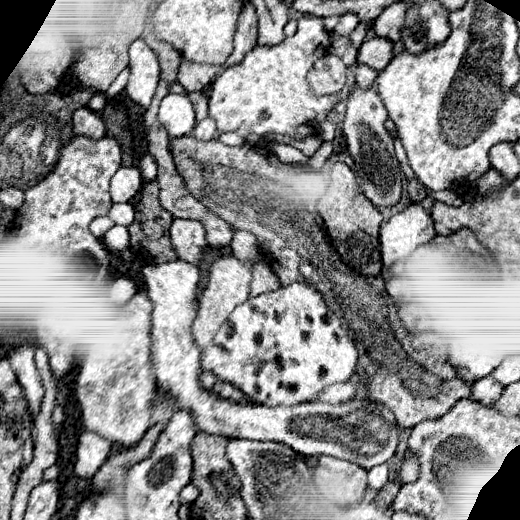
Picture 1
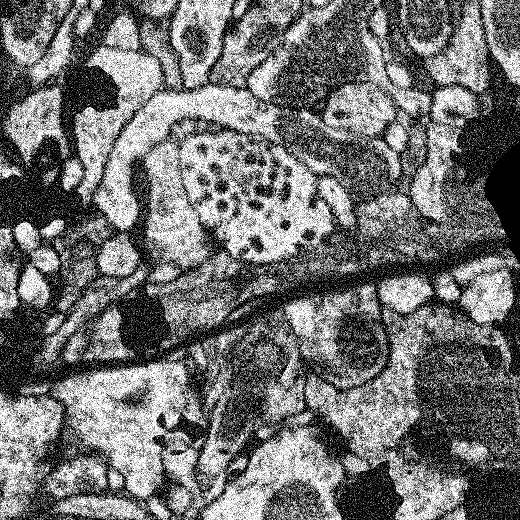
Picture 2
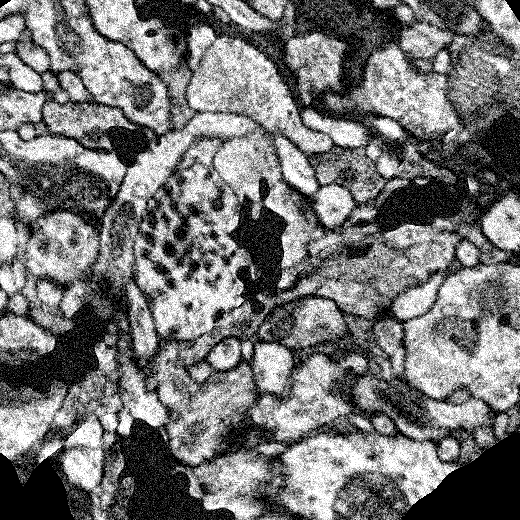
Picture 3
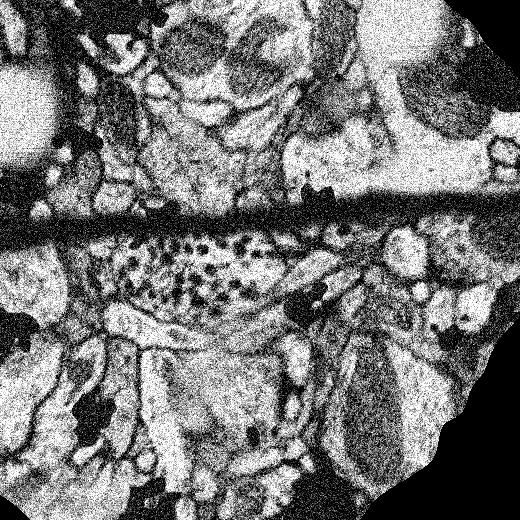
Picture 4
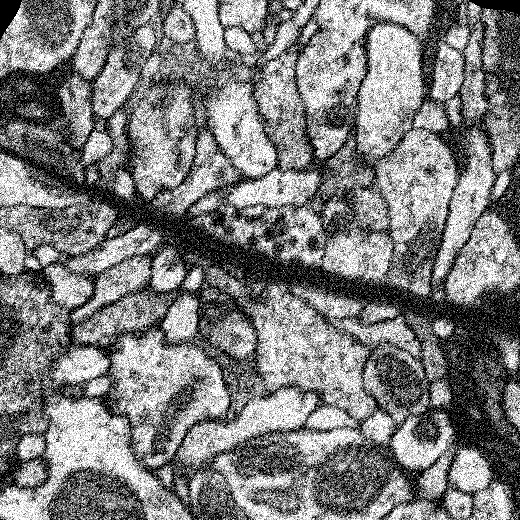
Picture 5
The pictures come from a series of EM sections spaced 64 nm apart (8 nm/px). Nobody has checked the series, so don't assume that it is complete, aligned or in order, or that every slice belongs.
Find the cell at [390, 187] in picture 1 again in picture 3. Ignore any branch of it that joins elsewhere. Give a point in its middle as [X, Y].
[412, 413]

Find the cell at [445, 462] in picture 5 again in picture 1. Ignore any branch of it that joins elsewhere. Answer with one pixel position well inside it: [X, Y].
[193, 76]

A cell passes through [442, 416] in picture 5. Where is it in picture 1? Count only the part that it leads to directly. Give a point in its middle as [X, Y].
[175, 112]

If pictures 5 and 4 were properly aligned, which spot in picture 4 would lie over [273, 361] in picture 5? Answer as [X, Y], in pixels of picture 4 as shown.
[228, 181]

